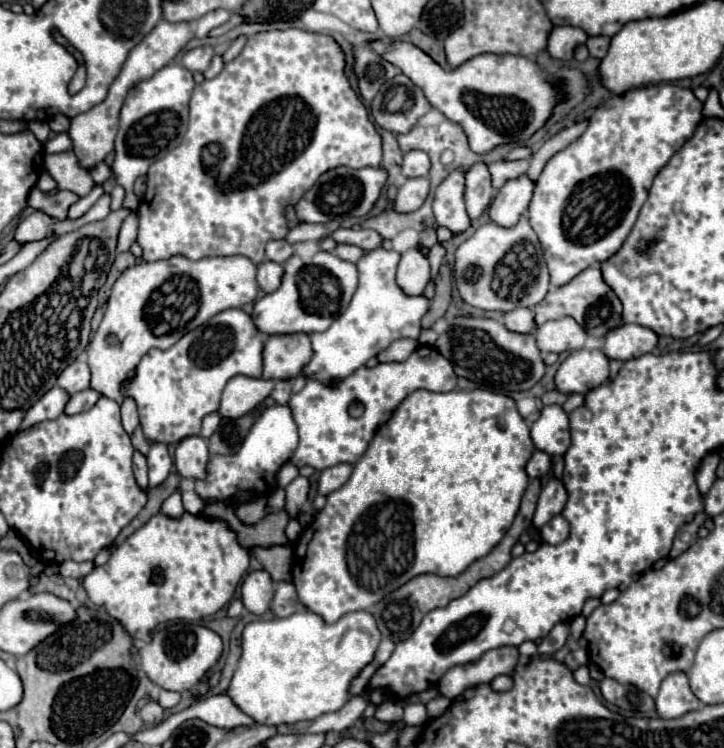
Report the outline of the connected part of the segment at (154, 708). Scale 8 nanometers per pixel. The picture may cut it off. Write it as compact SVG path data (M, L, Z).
M150 701L140 709L140 717L146 725L158 725L164 719L164 709L156 701Z

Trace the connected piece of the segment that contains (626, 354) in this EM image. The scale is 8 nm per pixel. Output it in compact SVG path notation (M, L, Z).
M624 323L622 327L616 327L614 331L606 333L602 351L608 359L628 361L628 359L636 359L644 353L650 353L656 347L656 339L658 337L654 331L650 331L646 327Z

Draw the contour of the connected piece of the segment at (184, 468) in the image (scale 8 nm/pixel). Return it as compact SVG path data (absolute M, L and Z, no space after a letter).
M188 435L174 449L174 465L184 479L202 479L208 457L208 445L200 435Z

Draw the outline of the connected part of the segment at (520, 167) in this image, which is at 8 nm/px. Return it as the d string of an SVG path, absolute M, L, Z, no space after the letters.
M528 159L490 163L488 171L490 171L490 177L492 177L492 187L500 189L508 179L516 179L516 177L524 175L526 169L528 169Z

